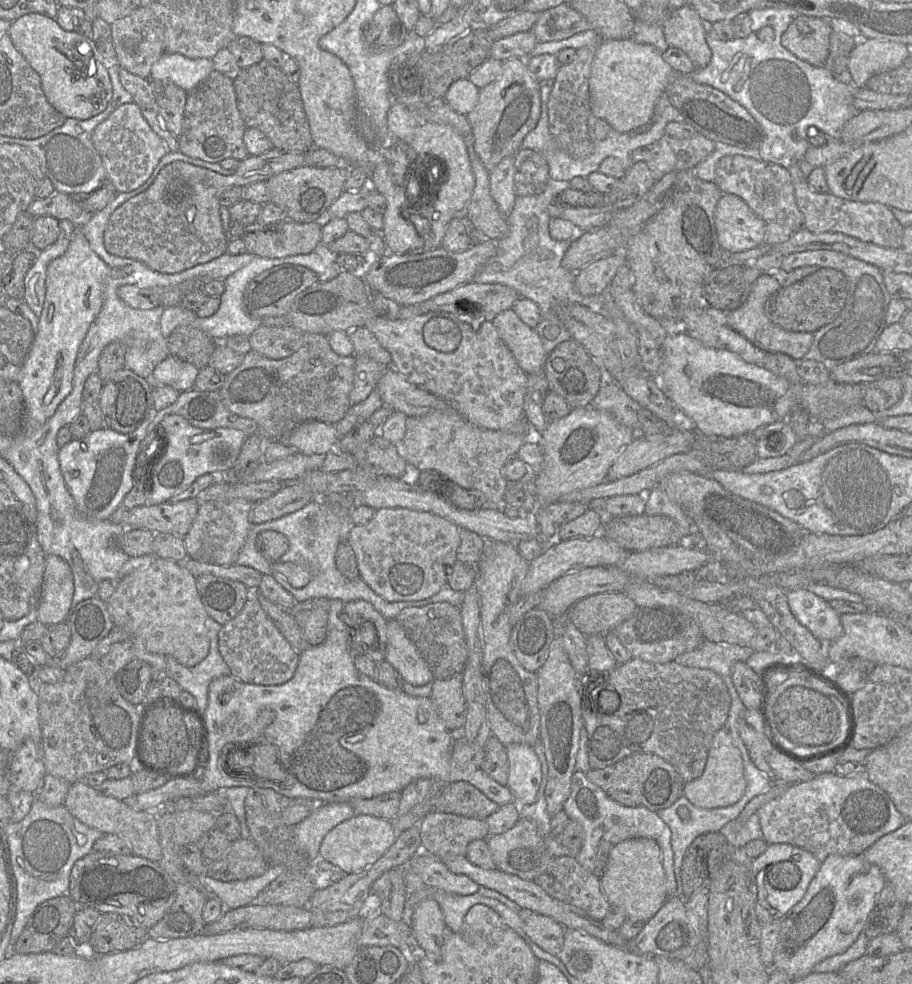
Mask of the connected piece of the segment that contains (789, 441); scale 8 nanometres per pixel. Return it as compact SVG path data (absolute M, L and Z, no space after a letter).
M786 421L769 424L757 441L756 454L761 459L779 457L787 453L798 441Z

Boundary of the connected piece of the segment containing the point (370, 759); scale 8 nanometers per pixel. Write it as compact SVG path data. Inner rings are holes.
M330 599L330 610L325 640L316 646L306 646L300 652L296 671L293 677L287 682L275 685L261 685L244 682L233 675L229 675L218 677L210 683L208 688L208 703L206 710L204 711L208 731L208 748L207 751L205 749L202 752L202 760L205 760L207 756L207 762L202 773L200 773L196 778L208 783L212 787L212 791L228 787L271 788L291 799L311 798L320 802L348 802L349 800L356 798L372 798L389 792L401 792L409 783L416 779L430 778L434 783L450 783L455 781L469 782L499 806L515 801L514 795L507 785L503 786L499 784L488 776L482 769L478 768L474 771L459 770L451 764L451 754L455 740L452 732L445 726L430 697L411 696L403 690L390 689L382 685L378 680L361 673L355 667L355 654L350 645L350 633L343 620L344 603L345 602L338 599ZM249 741L255 742L255 747L257 748L258 746L258 753L262 758L267 750L275 750L275 756L277 759L276 769L273 771L270 769L268 774L260 775L256 771L249 772L248 770L241 769L241 765L235 765L234 768L238 769L239 777L252 778L253 782L238 781L227 772L225 759L229 759L230 763L230 748L233 747L233 744Z

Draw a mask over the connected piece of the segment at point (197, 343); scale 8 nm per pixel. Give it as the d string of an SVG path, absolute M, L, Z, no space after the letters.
M191 325L176 327L167 338L169 355L201 369L216 349L215 339Z

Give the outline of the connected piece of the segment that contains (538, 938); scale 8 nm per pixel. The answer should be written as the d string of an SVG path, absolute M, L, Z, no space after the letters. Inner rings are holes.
M519 909L528 937L542 950L557 956L564 942L565 927L554 919L529 909Z

